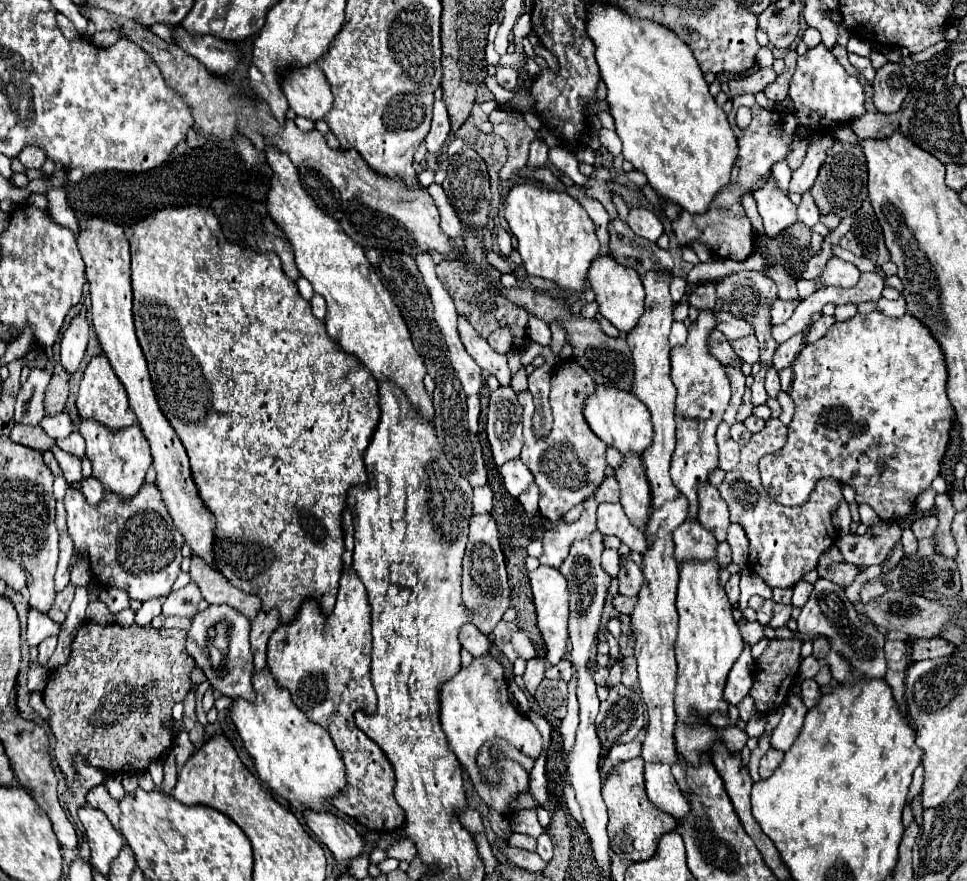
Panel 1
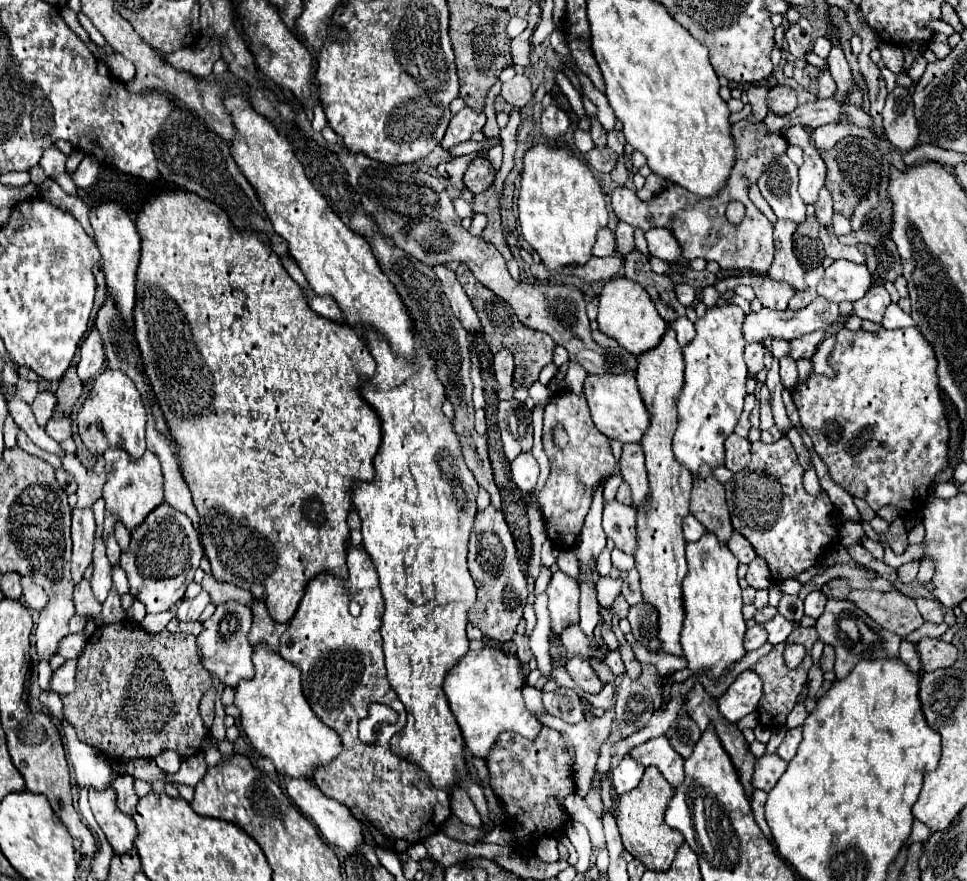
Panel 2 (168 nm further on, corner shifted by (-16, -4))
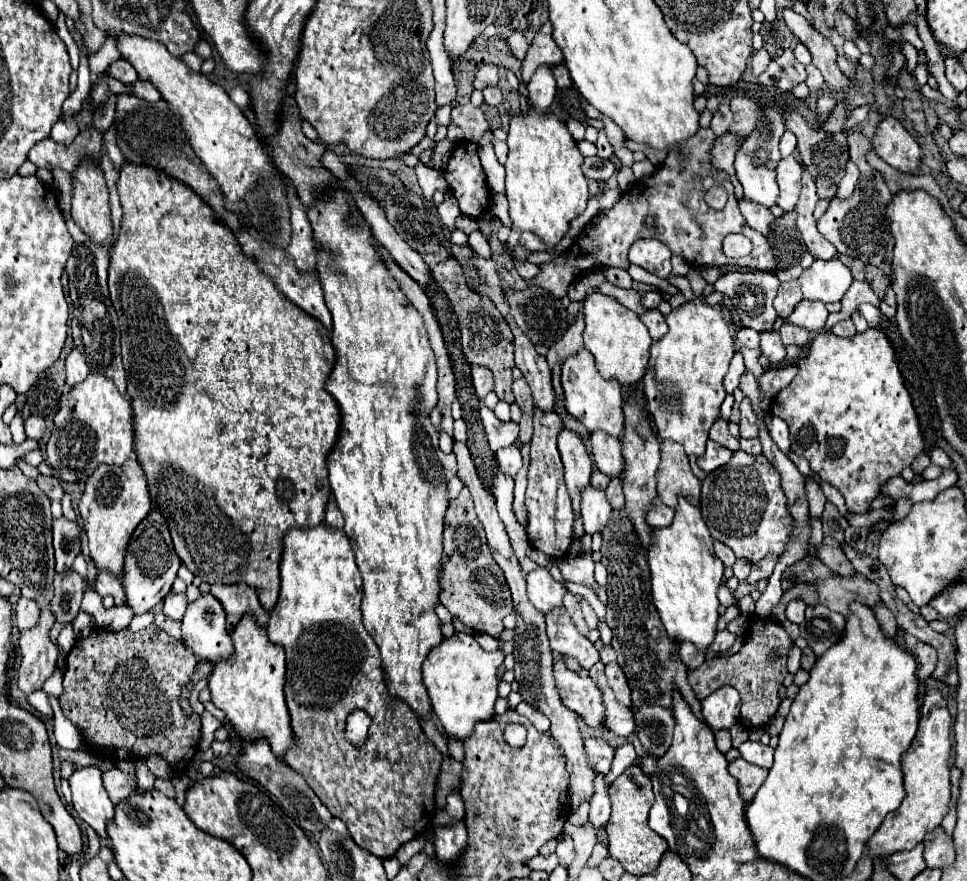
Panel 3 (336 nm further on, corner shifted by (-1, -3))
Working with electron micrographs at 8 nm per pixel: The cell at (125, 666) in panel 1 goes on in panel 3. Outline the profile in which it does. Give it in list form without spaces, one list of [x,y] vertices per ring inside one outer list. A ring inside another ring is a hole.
[[[149,625],[137,633],[129,629],[113,633],[97,627],[89,637],[79,639],[67,657],[67,669],[63,677],[65,691],[61,697],[63,713],[79,727],[87,747],[93,751],[101,751],[103,755],[111,753],[111,759],[145,759],[149,755],[159,755],[173,771],[185,773],[193,755],[197,753],[201,717],[187,717],[185,727],[179,695],[181,689],[191,681],[195,665],[197,657],[185,649],[183,641],[169,637],[165,631],[157,629],[157,625]]]

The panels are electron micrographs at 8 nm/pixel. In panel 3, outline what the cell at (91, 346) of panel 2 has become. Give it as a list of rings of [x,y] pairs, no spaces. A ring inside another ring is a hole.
[[[73,349],[65,361],[65,371],[67,371],[67,385],[77,385],[81,381],[85,381],[85,377],[89,375],[89,367],[83,359],[83,355],[79,353],[79,349]]]

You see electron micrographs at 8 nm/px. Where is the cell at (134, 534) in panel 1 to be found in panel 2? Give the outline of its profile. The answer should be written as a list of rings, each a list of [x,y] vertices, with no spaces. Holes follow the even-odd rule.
[[[162,504],[132,532],[132,540],[126,552],[120,556],[120,566],[128,576],[130,594],[146,606],[146,612],[164,612],[184,598],[188,584],[194,580],[194,572],[200,566],[204,548],[198,540],[190,520]]]

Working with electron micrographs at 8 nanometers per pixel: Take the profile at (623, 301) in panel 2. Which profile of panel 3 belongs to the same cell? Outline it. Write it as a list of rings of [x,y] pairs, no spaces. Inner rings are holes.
[[[591,293],[585,303],[583,303],[583,313],[585,313],[585,347],[593,353],[597,371],[605,379],[615,379],[619,385],[633,387],[637,381],[641,381],[645,373],[645,365],[649,361],[649,347],[651,347],[651,337],[645,325],[641,323],[639,315],[633,313],[631,309],[619,305],[613,297],[601,295],[601,293]]]

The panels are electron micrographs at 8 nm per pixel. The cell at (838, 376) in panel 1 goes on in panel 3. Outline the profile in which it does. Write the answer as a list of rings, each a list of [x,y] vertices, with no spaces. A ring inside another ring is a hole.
[[[867,329],[851,339],[821,333],[811,343],[807,355],[795,365],[797,375],[791,385],[771,401],[769,413],[781,417],[789,425],[793,453],[803,455],[811,469],[845,497],[851,513],[865,513],[871,501],[881,493],[881,485],[887,479],[901,475],[901,469],[909,467],[923,451],[919,421],[909,391],[903,385],[895,351],[879,329]]]

